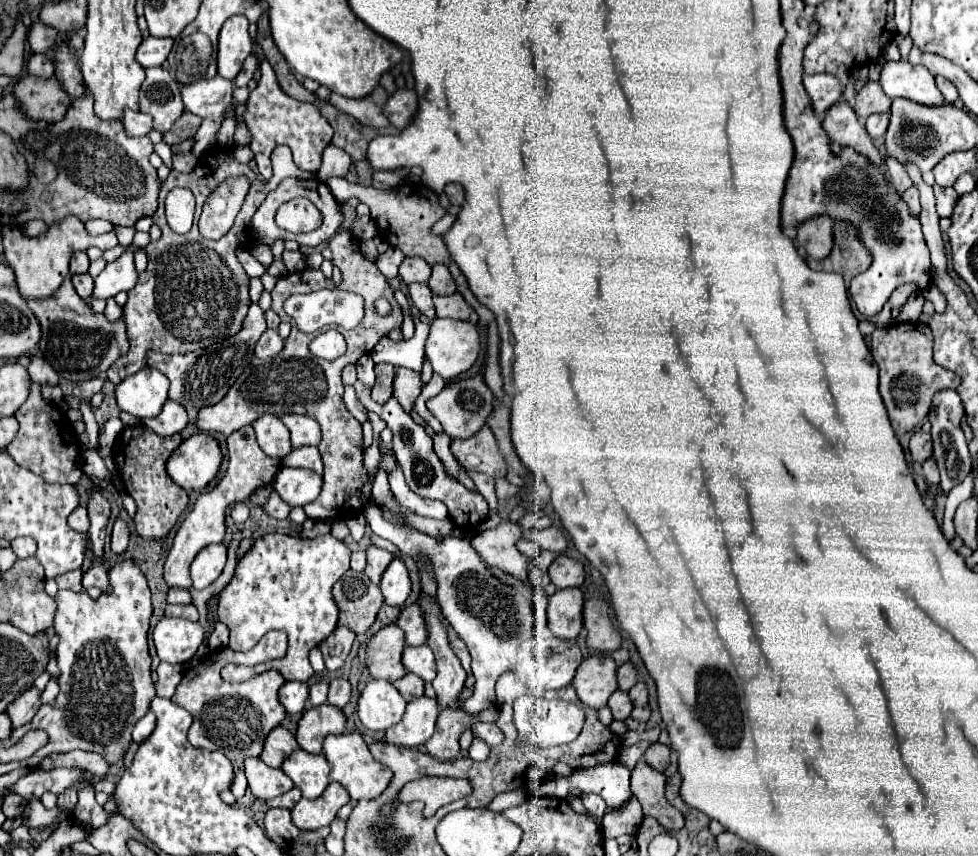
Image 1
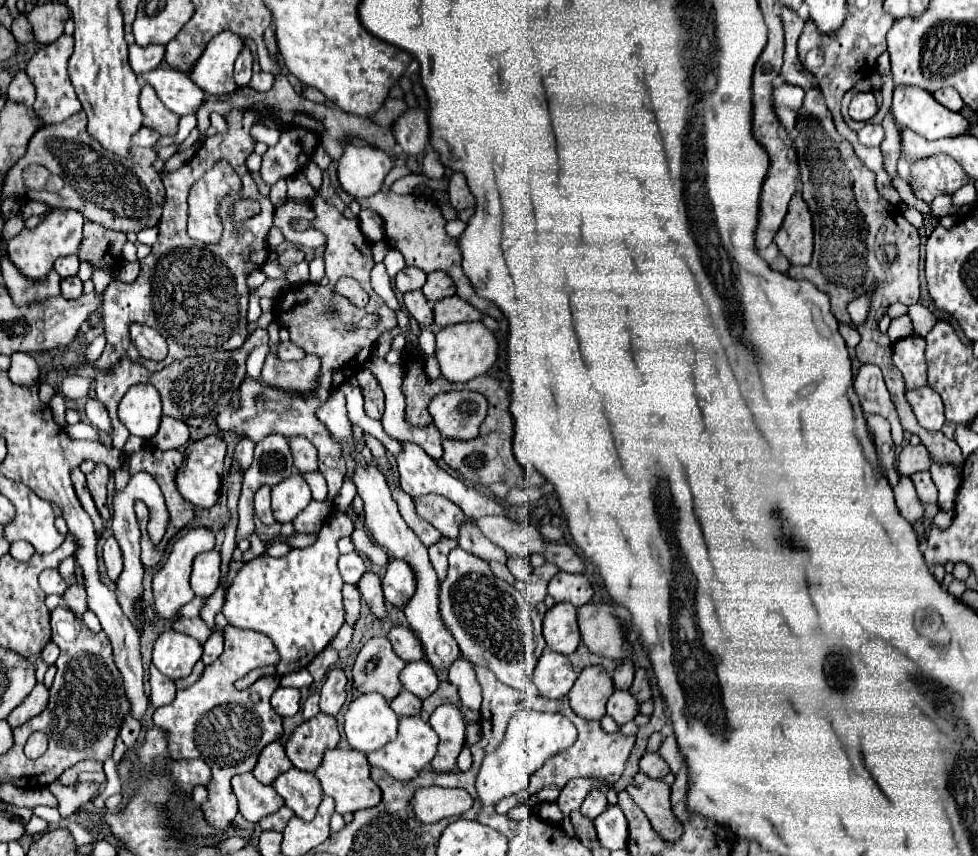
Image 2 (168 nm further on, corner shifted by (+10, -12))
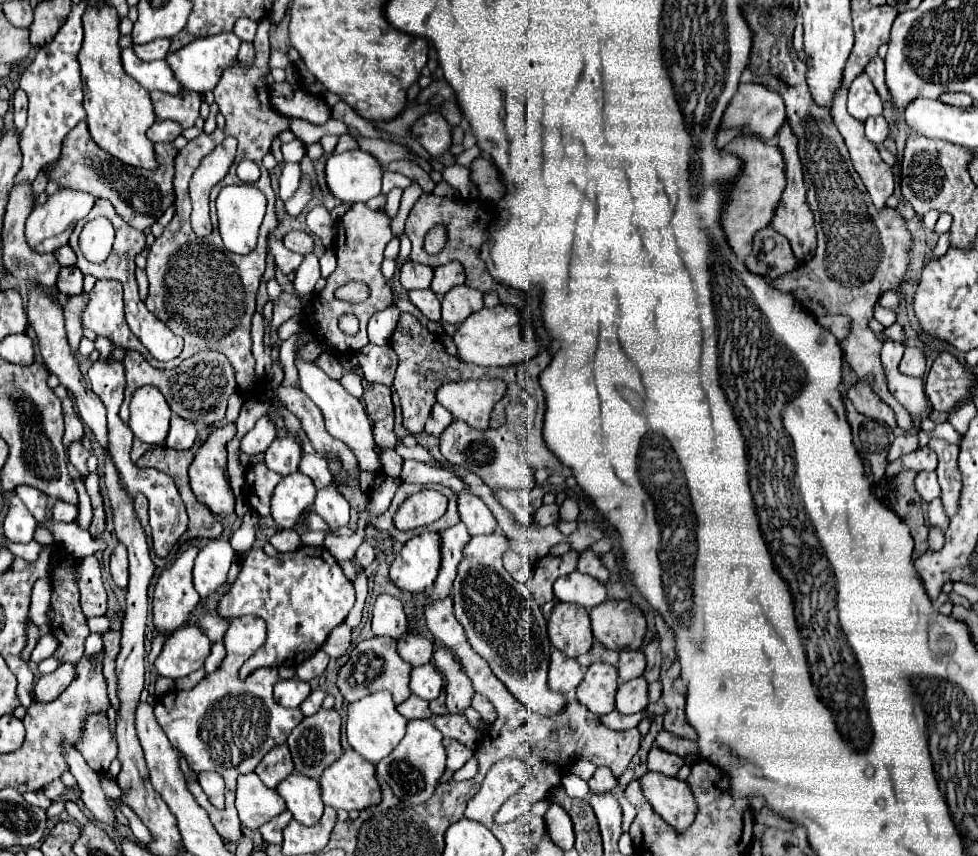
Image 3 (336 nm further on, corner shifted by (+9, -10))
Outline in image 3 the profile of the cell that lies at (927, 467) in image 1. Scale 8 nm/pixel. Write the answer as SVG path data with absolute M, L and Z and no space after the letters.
M920 471L916 475L916 491L924 501L932 501L936 497L940 497L940 485L936 481L936 473L934 471Z

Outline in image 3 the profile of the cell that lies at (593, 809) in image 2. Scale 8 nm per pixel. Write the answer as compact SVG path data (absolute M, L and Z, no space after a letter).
M598 767L596 773L592 775L592 779L588 781L588 785L590 785L588 795L590 793L610 793L614 789L614 785L616 785L616 777L612 775L610 769Z

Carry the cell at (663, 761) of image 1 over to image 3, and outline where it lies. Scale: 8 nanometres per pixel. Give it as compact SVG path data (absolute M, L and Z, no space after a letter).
M652 747L650 753L648 753L648 763L646 765L648 765L648 771L658 771L658 773L664 773L668 777L674 777L680 771L680 767L684 765L684 759L674 755L674 753Z

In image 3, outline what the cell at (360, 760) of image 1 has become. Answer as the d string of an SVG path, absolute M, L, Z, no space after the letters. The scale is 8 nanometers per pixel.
M348 749L334 761L330 767L324 769L320 777L320 787L322 787L322 801L324 805L330 805L334 809L344 809L344 811L360 811L370 805L380 803L380 785L376 779L376 769L370 761L366 761L360 753L354 749Z

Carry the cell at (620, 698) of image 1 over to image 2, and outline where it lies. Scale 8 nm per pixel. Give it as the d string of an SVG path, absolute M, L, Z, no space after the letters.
M615 691L607 701L607 715L613 717L617 725L625 725L639 713L639 703L629 691Z

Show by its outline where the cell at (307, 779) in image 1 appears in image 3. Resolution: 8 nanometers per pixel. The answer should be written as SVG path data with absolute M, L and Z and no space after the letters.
M292 773L276 787L276 791L280 793L280 797L284 797L286 807L302 825L314 825L322 817L324 803L320 783L316 779Z

